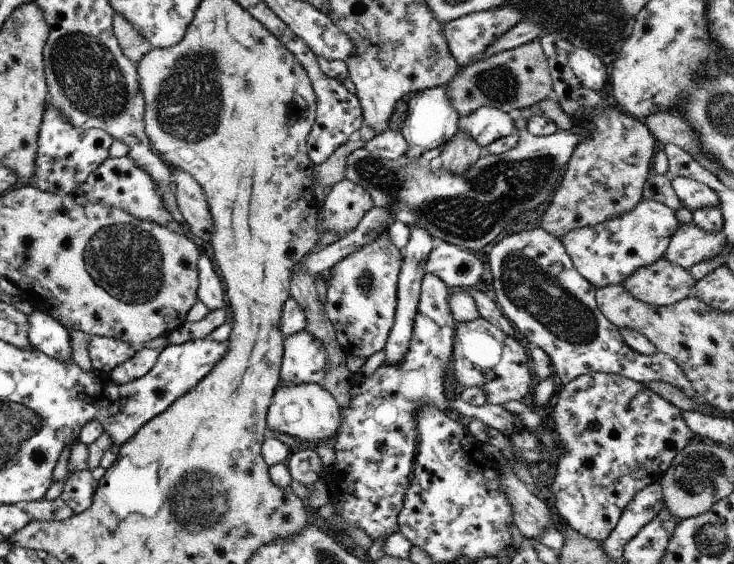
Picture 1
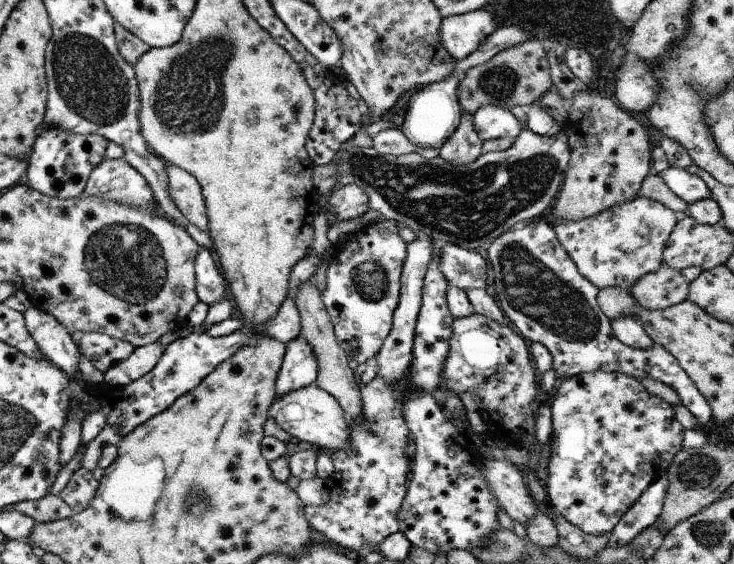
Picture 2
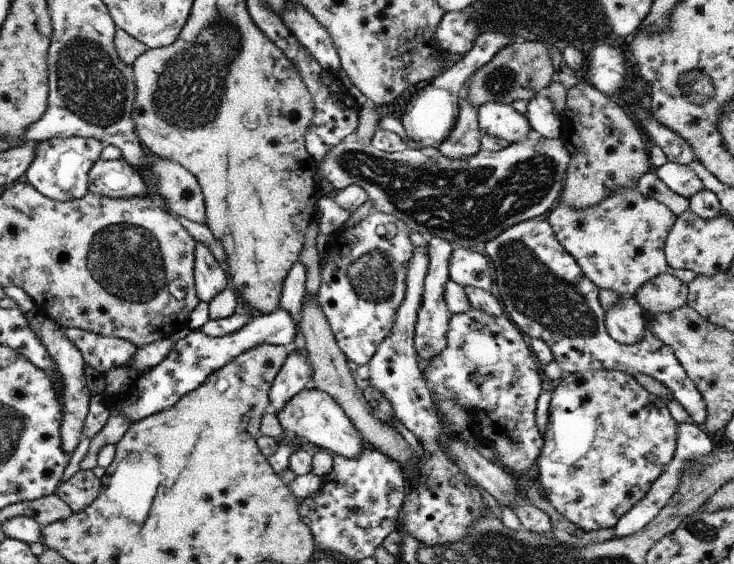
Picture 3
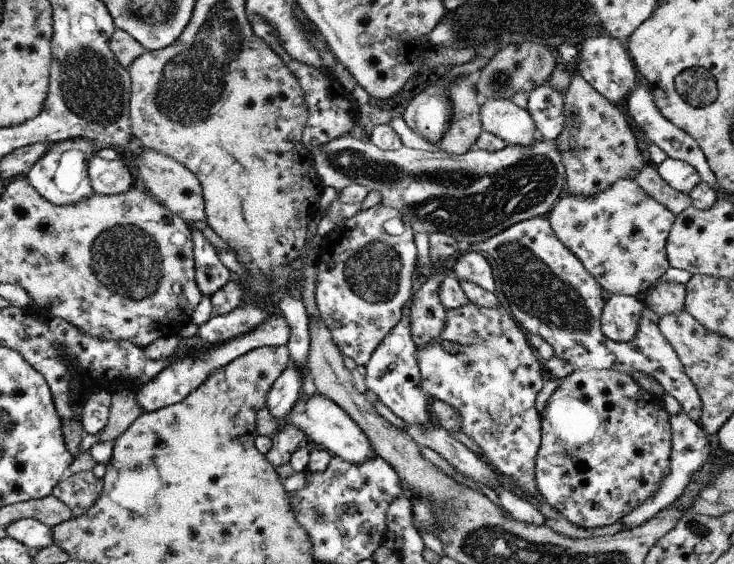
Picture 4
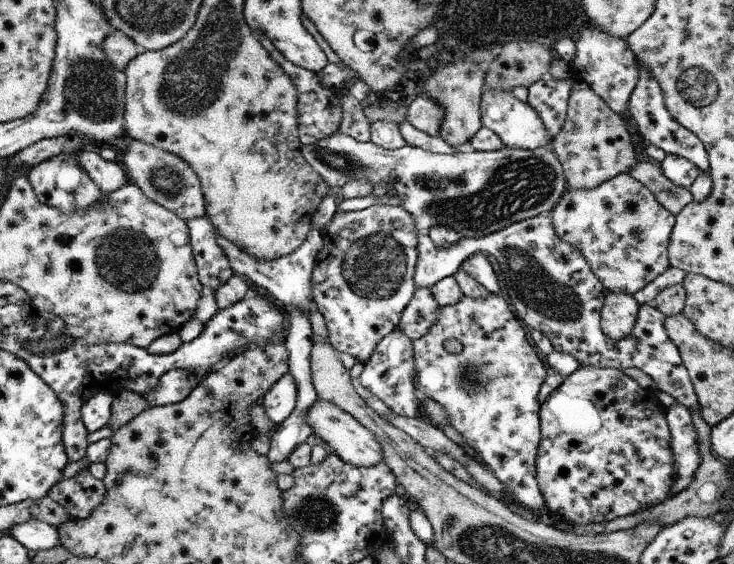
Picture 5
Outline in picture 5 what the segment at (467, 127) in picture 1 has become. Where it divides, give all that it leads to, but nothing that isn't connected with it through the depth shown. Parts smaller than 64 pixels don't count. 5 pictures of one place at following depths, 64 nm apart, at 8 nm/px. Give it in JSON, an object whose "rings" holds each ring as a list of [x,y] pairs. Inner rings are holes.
{"rings":[[[484,89],[480,103],[481,121],[482,124],[495,132],[502,142],[504,147],[520,148],[524,150],[536,150],[540,146],[550,148],[553,136],[548,134],[544,122],[540,120],[538,112],[532,108],[527,102],[520,102],[510,92],[498,92],[498,90]]]}

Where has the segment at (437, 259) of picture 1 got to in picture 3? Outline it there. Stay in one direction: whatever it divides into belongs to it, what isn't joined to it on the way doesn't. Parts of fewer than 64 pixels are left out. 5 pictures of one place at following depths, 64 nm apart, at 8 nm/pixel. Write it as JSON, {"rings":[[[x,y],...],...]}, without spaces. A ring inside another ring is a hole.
{"rings":[[[454,246],[452,256],[448,260],[448,274],[452,282],[456,282],[462,288],[471,286],[490,291],[494,283],[490,259],[483,256],[479,249]]]}

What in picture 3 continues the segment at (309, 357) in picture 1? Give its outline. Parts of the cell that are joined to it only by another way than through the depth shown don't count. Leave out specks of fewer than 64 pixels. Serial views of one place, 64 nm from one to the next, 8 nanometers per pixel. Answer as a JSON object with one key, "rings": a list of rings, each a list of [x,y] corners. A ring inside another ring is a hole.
{"rings":[[[290,351],[270,388],[270,406],[266,412],[280,412],[288,400],[311,385],[311,380],[312,366],[308,364],[306,352]]]}

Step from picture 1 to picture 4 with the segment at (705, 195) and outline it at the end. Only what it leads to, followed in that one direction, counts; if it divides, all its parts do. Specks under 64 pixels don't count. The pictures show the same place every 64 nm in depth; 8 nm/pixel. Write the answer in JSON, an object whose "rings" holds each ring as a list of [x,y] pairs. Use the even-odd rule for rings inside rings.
{"rings":[[[667,157],[664,162],[656,167],[658,174],[662,176],[662,180],[682,194],[690,194],[701,181],[696,168],[681,160]]]}

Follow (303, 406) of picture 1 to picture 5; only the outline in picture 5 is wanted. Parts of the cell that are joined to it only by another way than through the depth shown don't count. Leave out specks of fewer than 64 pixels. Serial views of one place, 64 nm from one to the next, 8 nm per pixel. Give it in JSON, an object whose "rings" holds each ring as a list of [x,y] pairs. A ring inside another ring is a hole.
{"rings":[[[317,398],[314,400],[314,406],[310,406],[306,412],[308,414],[304,420],[312,428],[312,434],[332,448],[334,454],[337,454],[344,462],[357,467],[370,468],[384,461],[384,452],[382,452],[378,438],[370,430],[364,428],[351,414],[338,408],[336,404]]]}

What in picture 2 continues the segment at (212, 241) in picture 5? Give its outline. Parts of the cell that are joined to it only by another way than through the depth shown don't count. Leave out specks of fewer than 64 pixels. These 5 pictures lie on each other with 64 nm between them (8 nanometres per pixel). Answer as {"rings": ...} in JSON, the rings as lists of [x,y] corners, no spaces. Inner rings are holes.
{"rings":[[[201,247],[198,258],[194,261],[196,274],[196,294],[200,301],[208,306],[218,304],[226,298],[227,280],[219,267],[216,255]]]}

